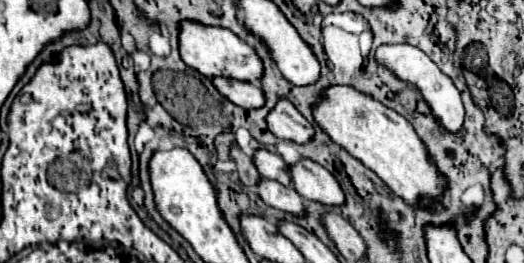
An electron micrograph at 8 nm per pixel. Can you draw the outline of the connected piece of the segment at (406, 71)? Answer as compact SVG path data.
M382 45L376 49L376 63L384 65L388 71L392 71L400 81L412 83L420 95L424 97L426 105L430 107L432 115L436 117L436 123L442 125L444 131L448 133L458 133L462 123L464 123L464 107L458 89L454 83L434 65L434 61L422 53L420 49L414 49L412 45Z

